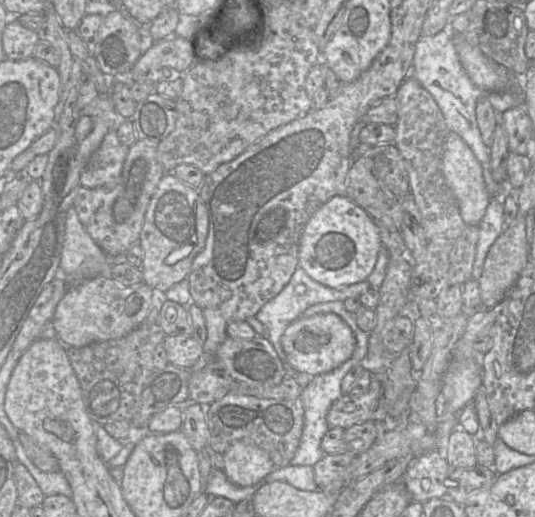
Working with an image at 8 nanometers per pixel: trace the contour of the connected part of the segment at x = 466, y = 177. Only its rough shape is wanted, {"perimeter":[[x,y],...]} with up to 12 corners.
{"perimeter":[[447,135],[442,170],[467,226],[491,201],[483,167],[461,136]]}

